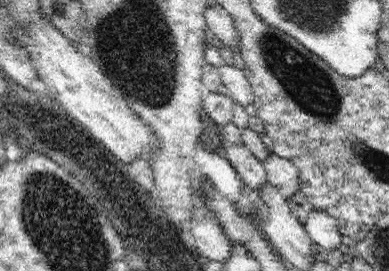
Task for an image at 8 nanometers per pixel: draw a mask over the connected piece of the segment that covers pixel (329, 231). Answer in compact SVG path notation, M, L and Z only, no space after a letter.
M315 210L310 212L306 223L303 225L311 240L325 250L335 250L341 246L341 230L337 221L327 212Z

